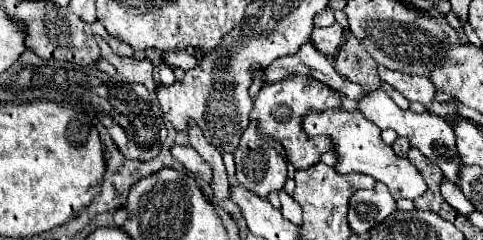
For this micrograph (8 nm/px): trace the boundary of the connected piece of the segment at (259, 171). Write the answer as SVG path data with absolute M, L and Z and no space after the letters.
M251 122L249 128L243 132L241 144L235 150L235 166L237 166L237 182L243 188L249 188L253 194L267 198L269 192L279 192L287 180L287 156L281 144L269 144L271 140L265 140L257 132L257 122Z

